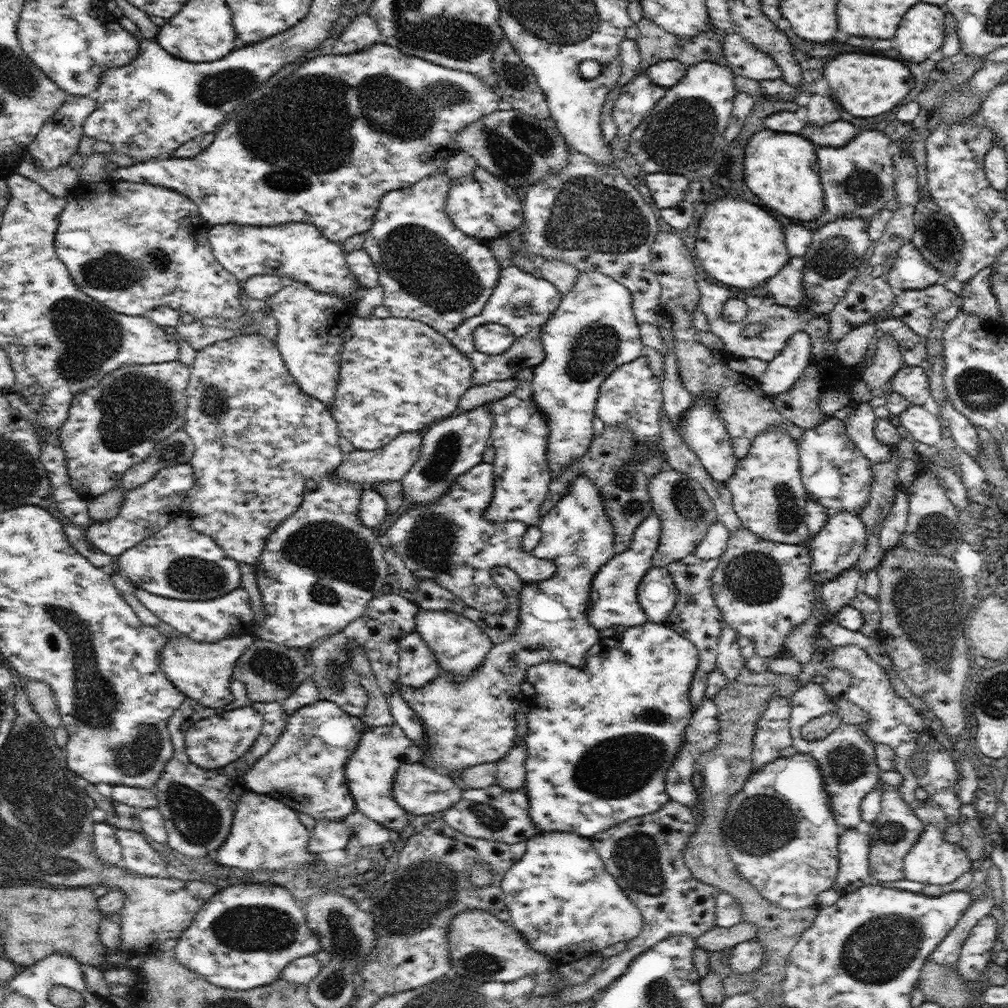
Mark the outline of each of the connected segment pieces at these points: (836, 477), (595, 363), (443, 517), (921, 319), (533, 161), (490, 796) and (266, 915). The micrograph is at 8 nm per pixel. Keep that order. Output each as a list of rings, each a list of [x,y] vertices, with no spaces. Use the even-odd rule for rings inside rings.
[[[828,417],[814,428],[806,429],[798,446],[800,472],[808,499],[826,506],[829,516],[838,511],[860,514],[870,496],[873,469],[869,458],[847,435],[845,421]]]
[[[580,272],[574,288],[563,296],[558,310],[551,314],[551,317],[547,320],[546,326],[542,326],[540,330],[540,339],[542,340],[543,349],[545,350],[545,359],[535,367],[533,367],[533,380],[531,381],[533,386],[533,399],[536,408],[545,414],[547,420],[549,432],[549,439],[547,442],[547,464],[551,474],[551,480],[560,473],[565,474],[570,469],[571,462],[577,461],[590,446],[593,439],[592,433],[592,418],[594,418],[595,408],[597,404],[597,398],[599,396],[599,388],[604,379],[610,376],[611,372],[614,372],[619,366],[628,364],[633,360],[636,360],[644,352],[644,346],[640,342],[639,326],[636,323],[635,314],[632,308],[632,296],[630,290],[626,289],[626,286],[616,282],[611,277],[607,277],[606,274],[600,274],[598,272]]]
[[[482,461],[456,478],[438,500],[404,508],[398,514],[398,520],[390,525],[387,534],[380,537],[381,545],[384,548],[391,546],[418,582],[435,580],[458,595],[468,606],[489,613],[503,611],[507,605],[503,592],[494,582],[494,567],[508,566],[524,582],[546,580],[555,573],[555,564],[551,560],[538,558],[523,549],[522,538],[529,527],[526,523],[490,522],[485,519],[485,510],[493,497],[494,479],[493,465]],[[460,566],[474,570],[474,578],[470,578],[470,586],[466,588],[460,588],[452,578]]]
[[[934,284],[923,290],[906,290],[894,298],[890,316],[901,318],[914,334],[926,338],[936,325],[936,314],[948,310],[956,302],[959,302],[958,294],[942,284]]]
[[[498,109],[471,122],[457,132],[455,144],[460,151],[474,157],[478,165],[515,190],[518,186],[526,190],[548,173],[559,173],[565,169],[569,157],[568,144],[557,127],[550,128],[546,119],[514,109]]]
[[[492,784],[489,788],[464,790],[461,798],[458,803],[444,811],[443,820],[448,826],[465,835],[514,844],[527,841],[538,834],[530,819],[529,798],[525,789],[504,790],[498,784]]]
[[[248,884],[248,886],[228,886],[216,894],[212,895],[206,901],[202,908],[197,912],[195,920],[191,922],[191,925],[180,934],[178,942],[173,949],[172,954],[177,958],[177,961],[186,968],[197,972],[198,974],[205,977],[208,982],[215,984],[216,986],[222,987],[223,989],[232,990],[250,990],[256,989],[259,986],[268,985],[277,981],[282,974],[282,970],[290,962],[302,956],[316,954],[321,949],[321,944],[317,934],[314,934],[313,930],[310,930],[307,925],[305,915],[302,913],[300,903],[295,899],[288,890],[281,888],[280,886],[274,886],[274,884]]]

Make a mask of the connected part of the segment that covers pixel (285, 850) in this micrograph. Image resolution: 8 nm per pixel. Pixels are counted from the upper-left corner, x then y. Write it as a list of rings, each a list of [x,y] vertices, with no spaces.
[[[246,791],[238,801],[231,831],[213,858],[220,865],[244,870],[296,871],[309,866],[315,857],[307,847],[311,841],[312,833],[300,822],[296,811],[268,795]]]

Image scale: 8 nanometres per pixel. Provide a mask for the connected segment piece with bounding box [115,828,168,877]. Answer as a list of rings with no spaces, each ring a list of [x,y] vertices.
[[[117,828],[115,835],[122,849],[123,866],[146,877],[168,876],[166,862],[142,834]]]

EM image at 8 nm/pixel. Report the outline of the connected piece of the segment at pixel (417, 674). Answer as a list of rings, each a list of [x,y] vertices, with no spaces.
[[[418,631],[407,634],[399,644],[399,684],[418,688],[441,674],[441,666]]]

